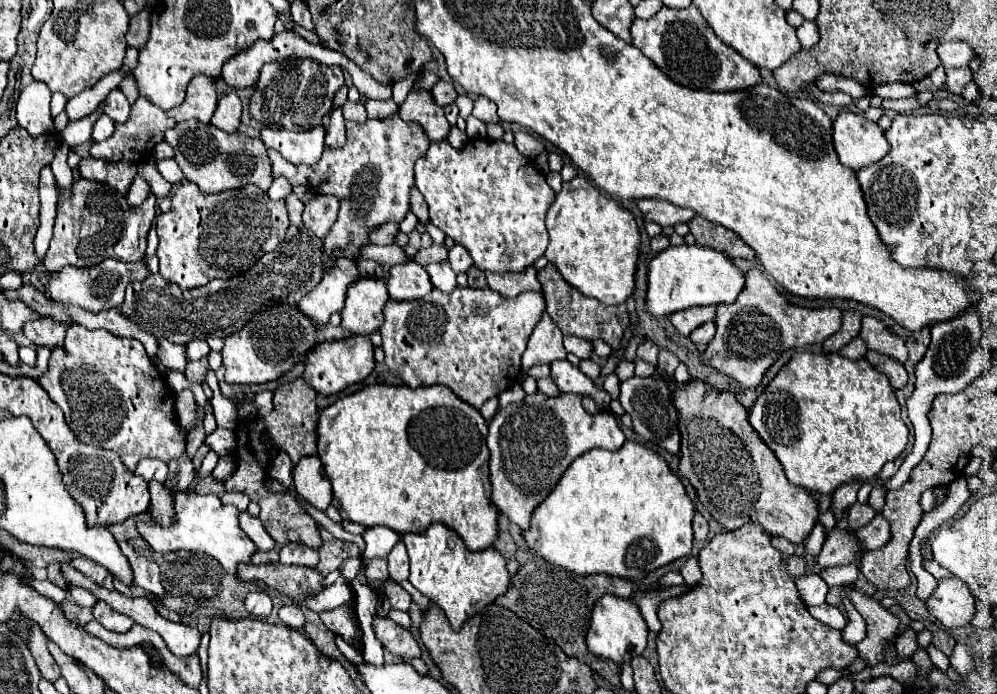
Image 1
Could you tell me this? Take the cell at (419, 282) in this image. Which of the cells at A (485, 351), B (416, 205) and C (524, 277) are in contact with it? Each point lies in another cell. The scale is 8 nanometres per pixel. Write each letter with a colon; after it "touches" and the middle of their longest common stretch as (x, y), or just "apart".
A: touches (413, 299)
B: apart
C: apart

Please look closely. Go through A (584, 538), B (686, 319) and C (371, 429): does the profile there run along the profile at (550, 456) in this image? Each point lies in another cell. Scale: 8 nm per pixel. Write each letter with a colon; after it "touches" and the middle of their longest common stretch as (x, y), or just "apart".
A: touches (563, 474)
B: apart
C: touches (489, 470)

